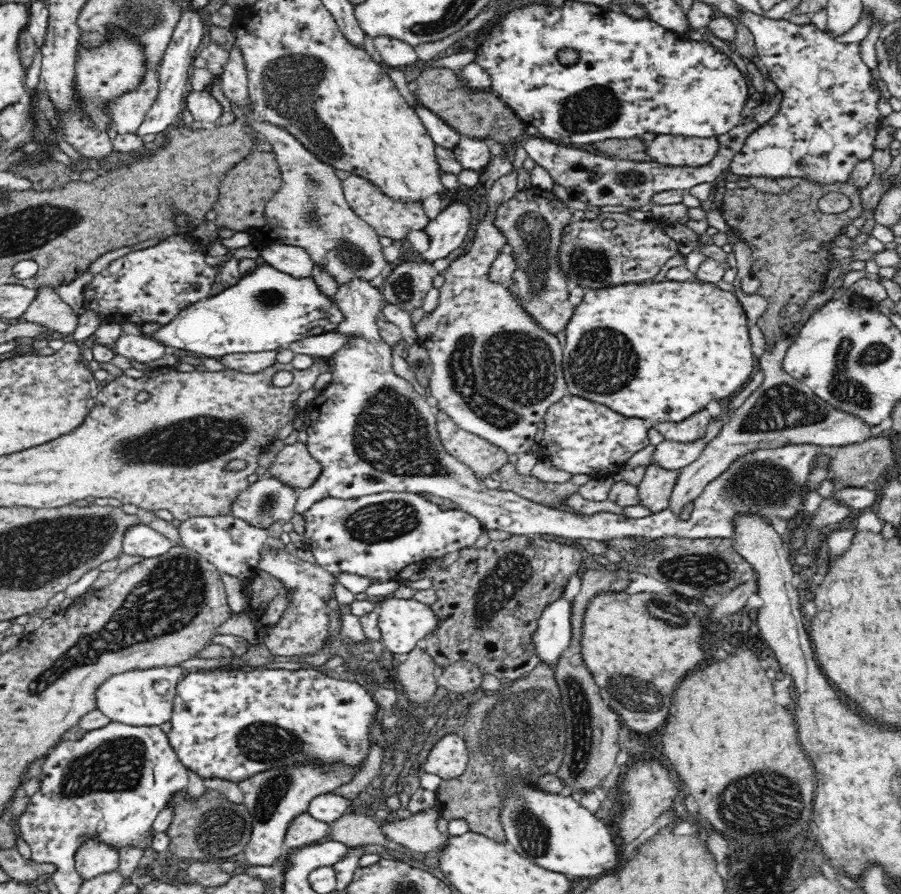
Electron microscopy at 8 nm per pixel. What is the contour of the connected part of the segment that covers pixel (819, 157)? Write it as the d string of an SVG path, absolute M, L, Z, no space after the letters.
M741 6L737 21L744 23L753 34L757 56L778 90L782 91L782 102L776 116L746 138L729 169L746 178L788 177L797 180L808 177L820 185L844 183L851 177L855 164L871 158L881 120L878 101L882 96L874 85L870 68L860 58L860 43L840 43L828 31L816 28L815 24L796 25L786 19L775 20Z

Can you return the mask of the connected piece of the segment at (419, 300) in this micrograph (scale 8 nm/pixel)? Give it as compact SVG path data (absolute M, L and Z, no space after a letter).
M420 260L398 261L393 269L381 288L384 299L409 314L416 308L422 308L424 298L433 288L433 278L436 275L433 264Z

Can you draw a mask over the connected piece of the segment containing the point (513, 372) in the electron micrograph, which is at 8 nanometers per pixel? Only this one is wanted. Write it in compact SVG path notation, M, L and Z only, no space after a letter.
M513 169L510 174L502 176L502 178L494 182L488 189L485 195L485 204L488 206L488 208L486 208L486 214L481 221L478 221L476 231L474 232L476 236L467 246L465 254L454 260L445 272L444 278L446 282L444 282L442 288L439 289L440 304L438 304L436 309L432 310L430 314L425 313L420 322L412 328L418 338L417 344L426 348L432 363L433 369L432 374L430 374L428 386L430 387L430 394L438 401L438 410L446 412L446 415L456 423L456 426L488 440L489 443L500 447L500 450L506 451L508 454L522 455L525 452L529 452L530 447L535 443L534 436L536 436L536 432L538 432L538 424L544 420L543 416L548 412L548 408L552 407L552 404L556 404L556 402L559 402L566 396L567 386L563 371L563 347L558 341L558 338L555 335L545 332L545 330L536 323L536 320L532 319L532 316L528 315L528 312L524 311L524 308L520 305L519 298L509 290L508 284L500 285L489 280L491 265L496 261L496 258L498 258L500 248L507 244L506 237L502 235L502 231L498 229L494 222L496 210L498 210L500 204L504 204L504 202L508 202L508 200L514 198L514 195L517 193L516 182L518 182L517 173Z

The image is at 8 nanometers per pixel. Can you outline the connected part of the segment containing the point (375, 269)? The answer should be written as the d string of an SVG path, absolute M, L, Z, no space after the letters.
M234 45L229 55L221 74L224 94L242 108L242 119L249 124L249 128L272 145L280 169L280 190L264 206L266 237L268 235L269 241L263 246L280 243L302 247L313 264L326 270L340 286L352 282L354 278L370 282L380 276L389 262L382 255L379 234L350 208L342 181L334 173L335 168L318 160L292 133L267 123L252 111L240 47Z

